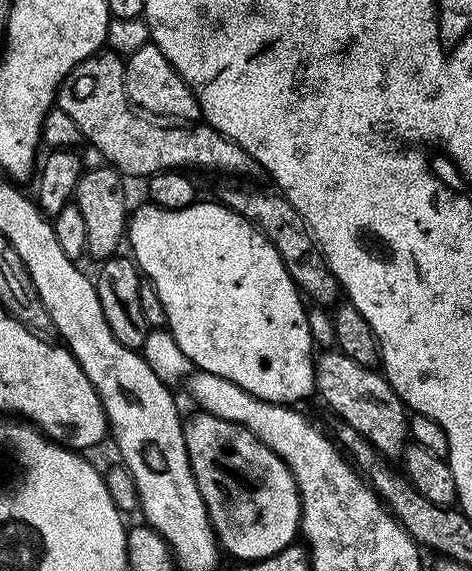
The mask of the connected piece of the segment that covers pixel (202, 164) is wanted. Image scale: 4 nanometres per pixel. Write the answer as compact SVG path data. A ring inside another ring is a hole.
M99 51L94 54L94 56L84 59L80 64L77 65L67 75L64 80L62 80L62 86L58 89L58 95L56 98L57 108L60 108L64 111L64 115L68 115L68 119L72 119L72 123L76 123L76 127L80 127L83 138L87 142L91 141L92 144L98 148L98 153L102 156L101 160L105 164L115 168L119 173L122 174L123 178L130 179L130 177L142 177L141 179L148 179L153 175L153 173L160 173L164 169L177 169L179 171L185 170L187 167L185 165L195 165L198 169L223 169L226 173L239 173L242 177L254 177L259 176L260 167L256 163L256 159L252 159L252 155L248 155L248 151L244 151L244 147L240 147L234 141L230 141L223 133L216 132L211 125L205 123L194 123L189 127L179 127L177 124L170 123L170 125L165 129L165 124L159 123L157 120L151 119L149 116L140 115L137 108L131 107L128 104L128 98L124 92L124 82L126 79L126 67L123 61L123 58L119 54L113 51Z

